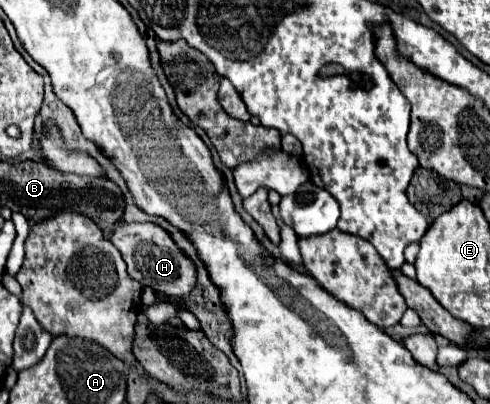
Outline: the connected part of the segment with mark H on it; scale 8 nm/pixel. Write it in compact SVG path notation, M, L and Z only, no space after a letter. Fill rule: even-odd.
M122 223L118 225L110 241L118 251L122 253L128 273L142 285L142 287L152 287L156 293L164 293L168 297L186 297L192 293L196 287L196 265L194 261L174 243L170 233L162 229L156 223ZM154 245L154 247L150 247Z

